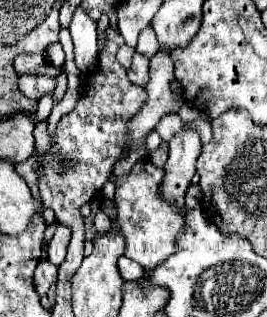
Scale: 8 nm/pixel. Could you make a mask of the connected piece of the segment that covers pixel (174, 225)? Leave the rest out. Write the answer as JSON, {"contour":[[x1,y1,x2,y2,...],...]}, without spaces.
{"contour":[[148,159,138,161,132,171,116,181,116,211,118,211,118,231,122,233,126,247,124,255,136,263,140,263,146,271,154,269,162,261,166,261,170,255,178,251,176,239,186,227,186,211,182,207,172,205,170,201,162,197,162,187,164,181,164,169,158,169,152,165]]}

